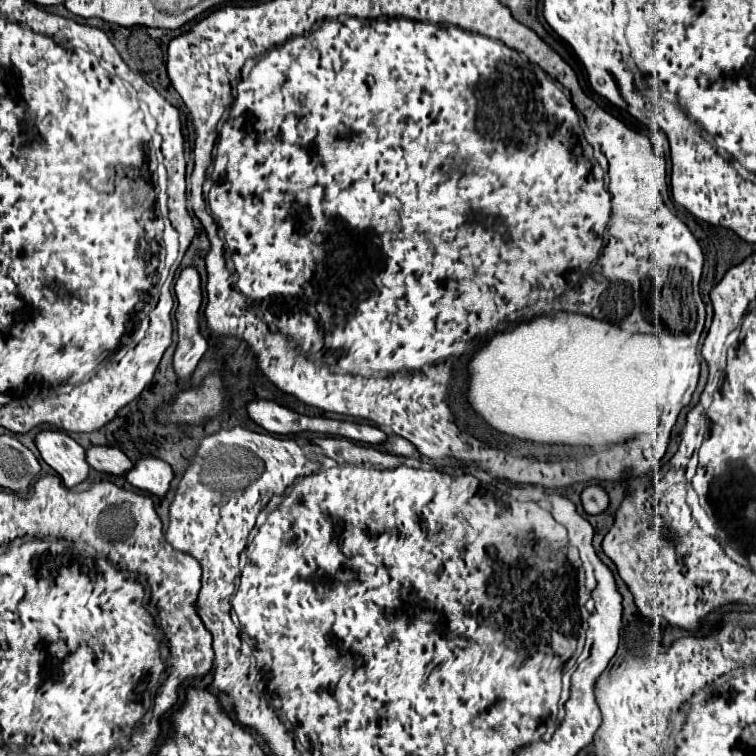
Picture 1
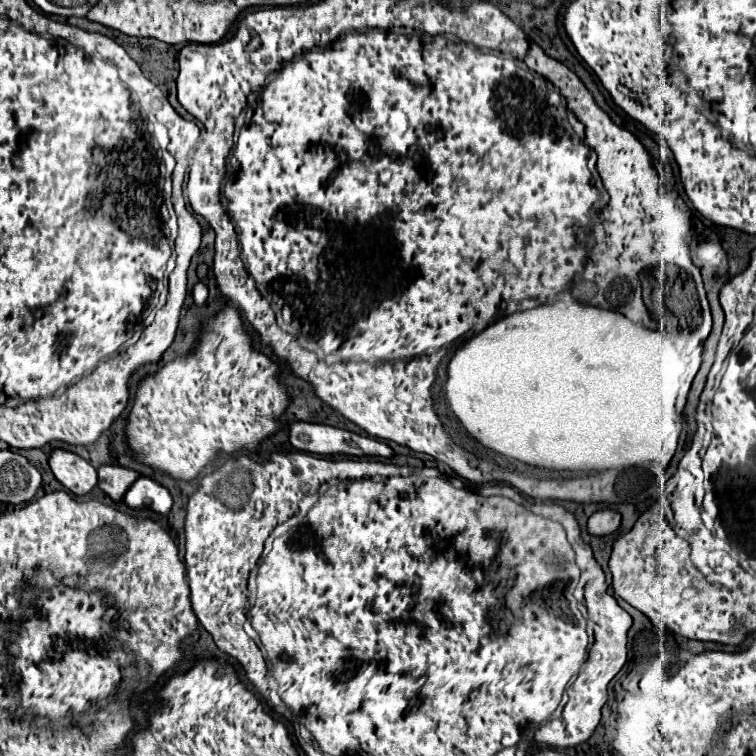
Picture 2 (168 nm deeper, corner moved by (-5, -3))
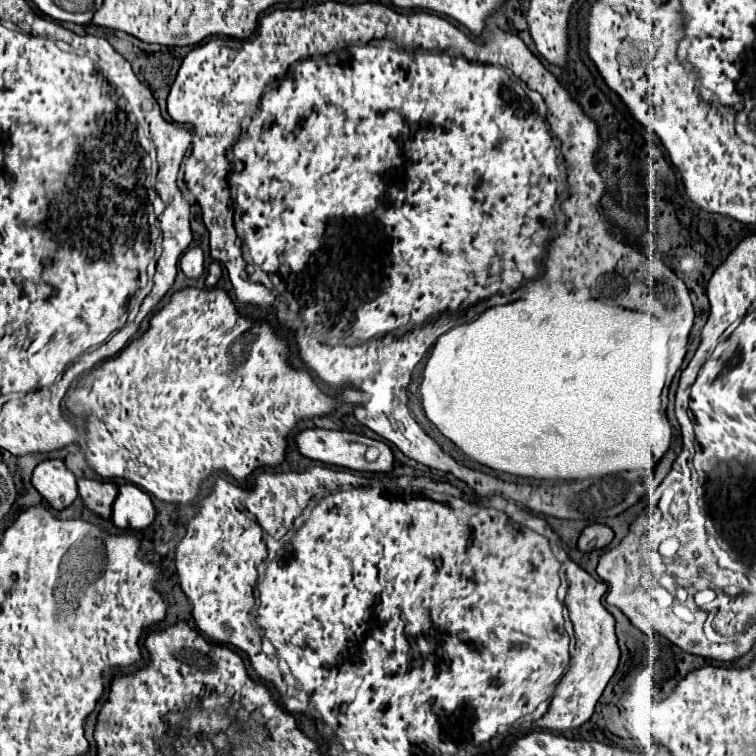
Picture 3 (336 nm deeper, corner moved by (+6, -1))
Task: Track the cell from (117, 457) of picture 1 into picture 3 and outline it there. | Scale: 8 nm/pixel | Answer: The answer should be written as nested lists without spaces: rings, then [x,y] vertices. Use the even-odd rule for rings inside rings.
[[[83,477],[83,479],[79,479],[79,495],[91,511],[109,519],[111,505],[117,497],[117,485],[113,481],[99,481],[99,479]]]

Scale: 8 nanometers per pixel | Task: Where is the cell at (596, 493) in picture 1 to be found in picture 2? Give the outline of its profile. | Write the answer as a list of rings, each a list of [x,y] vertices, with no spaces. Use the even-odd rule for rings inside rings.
[[[612,509],[596,511],[588,519],[588,533],[596,535],[596,537],[606,537],[606,535],[614,533],[618,527],[620,527],[620,513],[612,511]]]

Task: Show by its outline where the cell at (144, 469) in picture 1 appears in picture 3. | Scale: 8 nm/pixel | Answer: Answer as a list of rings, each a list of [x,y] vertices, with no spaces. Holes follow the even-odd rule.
[[[123,483],[119,487],[119,495],[113,503],[111,521],[119,529],[145,529],[155,519],[155,507],[143,489],[133,483]]]

